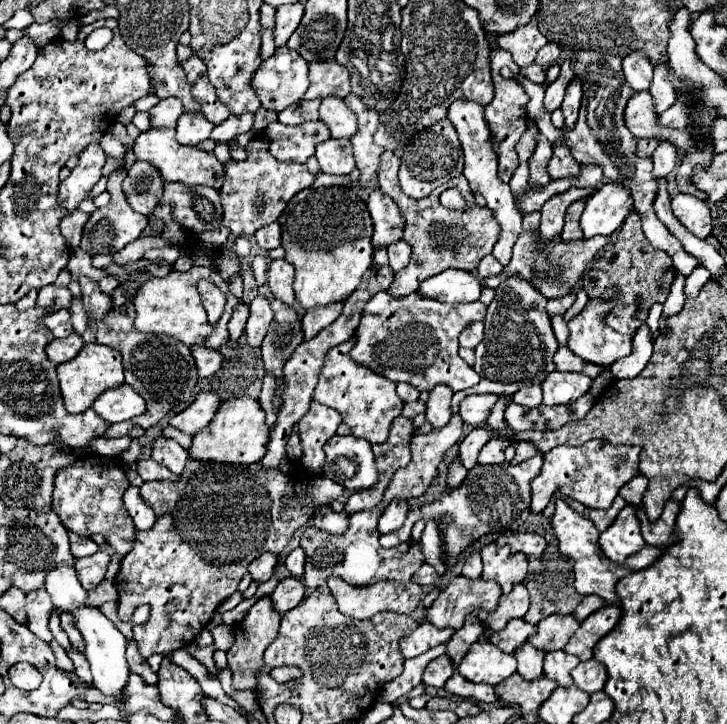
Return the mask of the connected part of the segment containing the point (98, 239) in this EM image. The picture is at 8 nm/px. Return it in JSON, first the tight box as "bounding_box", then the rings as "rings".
{"bounding_box":[80,168,148,255],"rings":[[[118,168],[110,174],[107,180],[106,190],[112,199],[106,207],[100,207],[96,209],[86,227],[84,227],[84,235],[82,235],[82,243],[80,243],[80,249],[84,249],[88,255],[98,255],[98,253],[116,253],[120,251],[122,247],[126,247],[128,243],[132,243],[134,239],[138,239],[144,231],[144,227],[148,225],[148,219],[136,211],[130,209],[130,205],[126,203],[126,197],[122,191],[122,181],[126,177],[126,169]]]}

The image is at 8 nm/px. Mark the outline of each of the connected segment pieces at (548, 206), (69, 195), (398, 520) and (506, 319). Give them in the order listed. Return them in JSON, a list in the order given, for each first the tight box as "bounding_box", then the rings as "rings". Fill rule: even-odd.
[{"bounding_box":[540,187,596,241],"rings":[[[572,187],[568,191],[548,199],[540,209],[540,213],[542,213],[542,223],[540,223],[542,241],[552,241],[556,235],[560,235],[562,225],[564,225],[564,215],[566,215],[566,209],[570,207],[570,203],[584,199],[584,197],[592,195],[594,191],[596,191],[594,187]]]},{"bounding_box":[60,141,106,211],"rings":[[[98,141],[84,147],[80,153],[80,165],[76,165],[68,179],[60,183],[60,205],[64,209],[74,211],[82,199],[88,197],[88,191],[96,185],[96,181],[102,177],[102,167],[106,163],[106,155]]]},{"bounding_box":[378,499,408,535],"rings":[[[392,499],[392,503],[384,509],[382,517],[380,517],[380,523],[378,523],[378,531],[384,535],[384,533],[392,533],[392,531],[398,531],[408,515],[408,503],[404,499]]]},{"bounding_box":[466,279,558,395],"rings":[[[506,279],[498,287],[484,325],[484,339],[476,347],[474,365],[480,383],[466,393],[514,395],[520,387],[534,383],[540,385],[556,369],[552,357],[558,349],[558,341],[546,313],[546,299],[538,291],[532,291],[530,283],[524,283],[524,279]]]}]

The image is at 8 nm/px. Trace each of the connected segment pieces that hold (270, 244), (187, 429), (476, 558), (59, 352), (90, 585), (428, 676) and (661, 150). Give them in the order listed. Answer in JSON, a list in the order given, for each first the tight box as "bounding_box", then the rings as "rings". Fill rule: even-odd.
[{"bounding_box":[254,223,280,249],"rings":[[[272,223],[268,227],[262,227],[260,231],[256,231],[254,237],[262,249],[274,249],[280,245],[280,225]]]},{"bounding_box":[170,393,220,435],"rings":[[[200,393],[188,409],[184,409],[182,413],[170,419],[170,425],[188,435],[196,435],[202,427],[210,423],[214,413],[218,411],[218,405],[220,405],[220,399],[214,393]]]},{"bounding_box":[462,553,482,579],"rings":[[[478,553],[470,555],[470,557],[464,561],[462,575],[468,577],[468,579],[478,579],[478,577],[482,575],[482,561],[480,561],[480,555],[478,555]]]},{"bounding_box":[46,333,84,363],"rings":[[[70,333],[68,337],[64,339],[54,339],[48,347],[46,347],[46,353],[48,353],[48,359],[52,359],[54,363],[64,363],[64,361],[70,361],[80,349],[82,349],[84,341],[80,335],[76,333]]]},{"bounding_box":[74,551,110,591],"rings":[[[98,551],[98,553],[90,555],[90,557],[76,559],[74,567],[76,567],[78,579],[80,579],[80,583],[82,583],[82,587],[86,591],[94,589],[104,579],[108,563],[110,563],[110,553],[108,551]]]},{"bounding_box":[422,655,454,687],"rings":[[[440,655],[438,659],[434,659],[434,661],[430,661],[430,665],[426,667],[426,671],[424,671],[424,677],[422,677],[422,681],[426,683],[426,685],[432,685],[432,687],[444,687],[444,683],[452,677],[452,673],[454,673],[454,663],[452,663],[452,659],[448,657],[448,655]]]},{"bounding_box":[652,141,678,177],"rings":[[[670,141],[660,143],[660,147],[652,155],[654,177],[666,177],[676,167],[676,157],[678,157],[678,149]]]}]

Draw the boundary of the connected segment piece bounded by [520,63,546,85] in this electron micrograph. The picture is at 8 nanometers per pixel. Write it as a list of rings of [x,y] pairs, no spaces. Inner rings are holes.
[[[530,65],[530,67],[526,67],[526,69],[522,69],[520,73],[524,73],[530,81],[534,81],[534,83],[538,83],[538,85],[544,85],[544,81],[546,81],[546,77],[544,77],[544,69],[540,67],[540,65]]]

